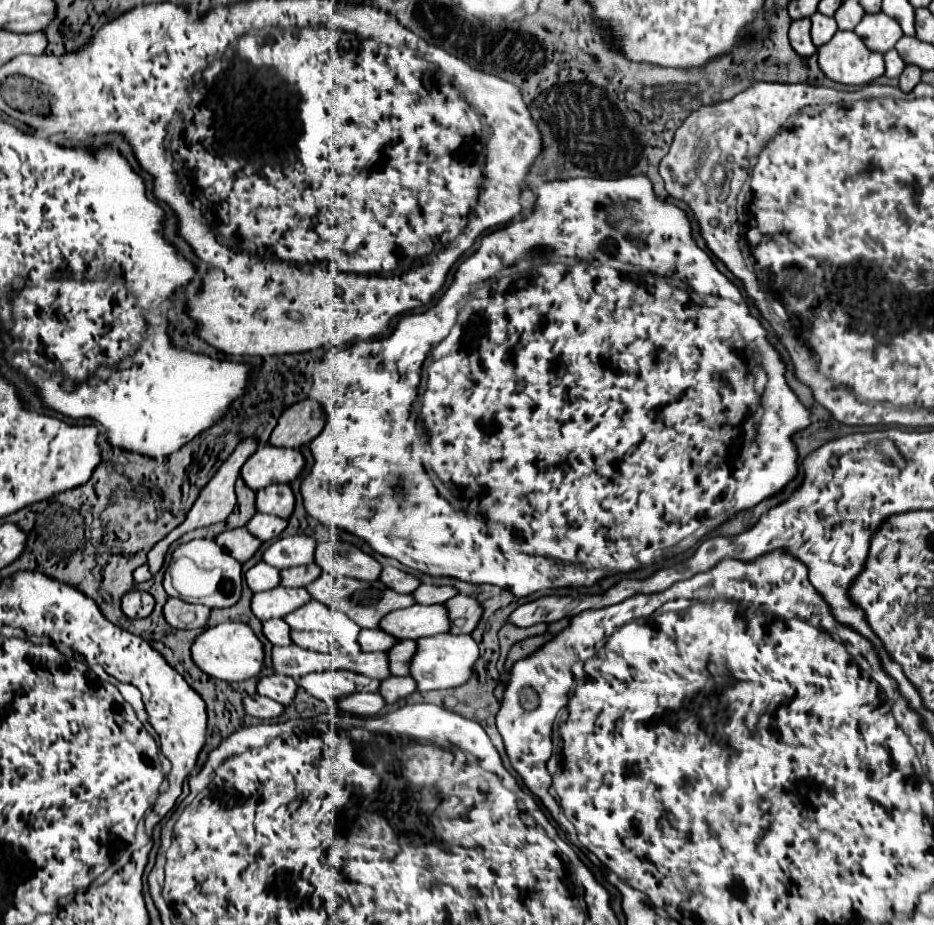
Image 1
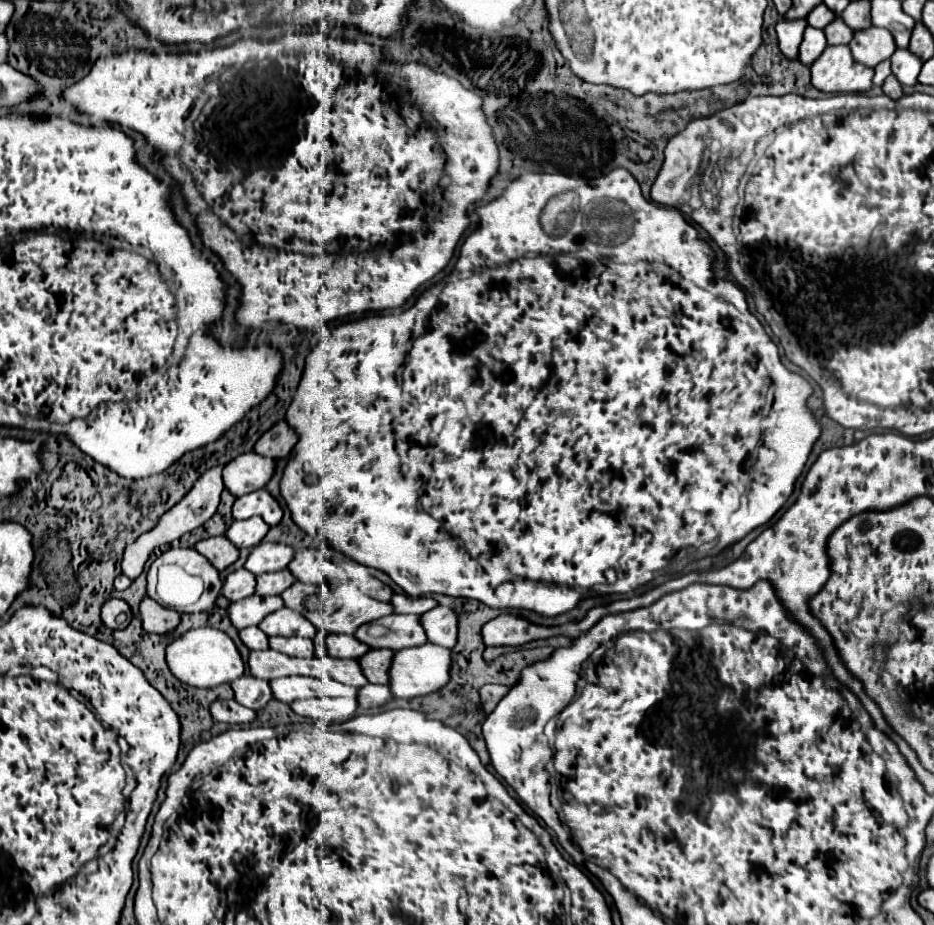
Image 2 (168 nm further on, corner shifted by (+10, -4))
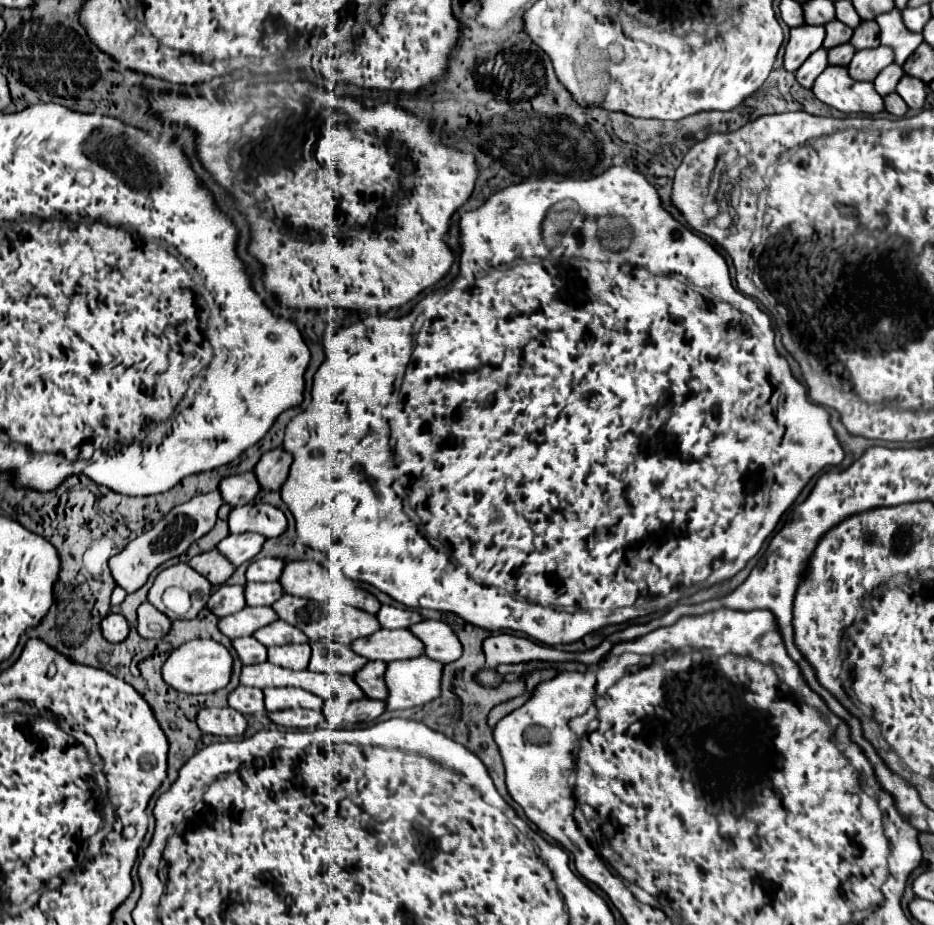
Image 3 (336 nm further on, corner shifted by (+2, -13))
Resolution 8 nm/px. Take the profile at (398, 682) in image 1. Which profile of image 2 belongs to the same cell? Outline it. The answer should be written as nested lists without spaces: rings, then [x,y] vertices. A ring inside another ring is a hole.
[[[367,683],[357,691],[357,705],[361,709],[371,709],[371,707],[381,707],[391,699],[391,691],[387,685],[371,685]]]

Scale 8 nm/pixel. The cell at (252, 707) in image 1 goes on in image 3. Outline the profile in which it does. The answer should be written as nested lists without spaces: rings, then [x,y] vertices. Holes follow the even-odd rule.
[[[203,708],[197,716],[199,728],[205,734],[215,734],[215,736],[241,736],[247,730],[247,720],[241,712],[233,708]]]

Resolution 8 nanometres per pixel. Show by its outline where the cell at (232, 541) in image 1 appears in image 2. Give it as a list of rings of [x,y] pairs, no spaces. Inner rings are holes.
[[[223,535],[203,539],[203,541],[195,543],[193,549],[197,553],[201,553],[209,563],[213,563],[213,567],[217,567],[217,571],[223,571],[225,567],[235,563],[239,557],[237,547],[233,547],[233,543],[229,543],[229,539],[225,539]]]

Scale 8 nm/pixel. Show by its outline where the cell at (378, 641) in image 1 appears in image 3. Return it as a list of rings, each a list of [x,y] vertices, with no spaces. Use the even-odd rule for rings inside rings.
[[[313,642],[313,656],[309,662],[309,670],[313,672],[341,672],[355,674],[359,668],[367,664],[367,660],[355,654],[347,644],[337,642]],[[325,650],[325,654],[323,654]]]

